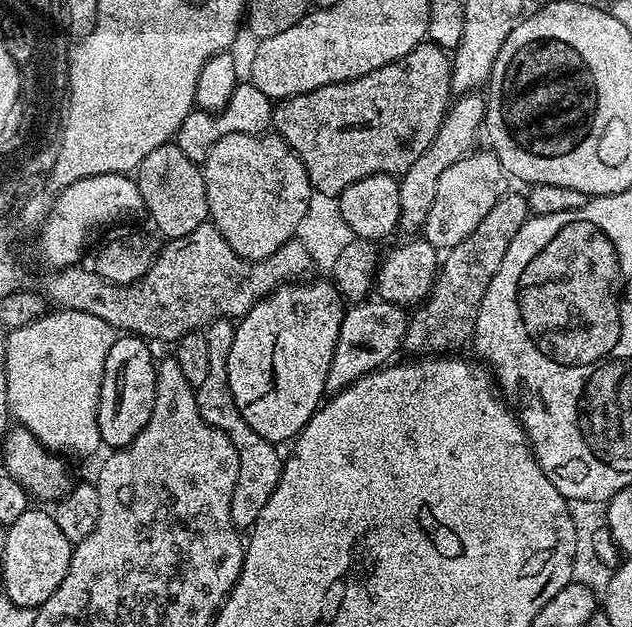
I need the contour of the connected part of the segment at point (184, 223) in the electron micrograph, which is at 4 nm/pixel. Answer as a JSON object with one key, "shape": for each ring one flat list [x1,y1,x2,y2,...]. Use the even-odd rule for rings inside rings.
{"shape":[[177,144,155,147,155,151,151,151,151,155,147,155,147,159,143,159,143,163,137,166,135,180,144,212,149,212,149,217,153,220,154,227,162,233,162,238,191,235,195,227,209,221,207,187,202,166,187,159,187,155,179,151]]}

